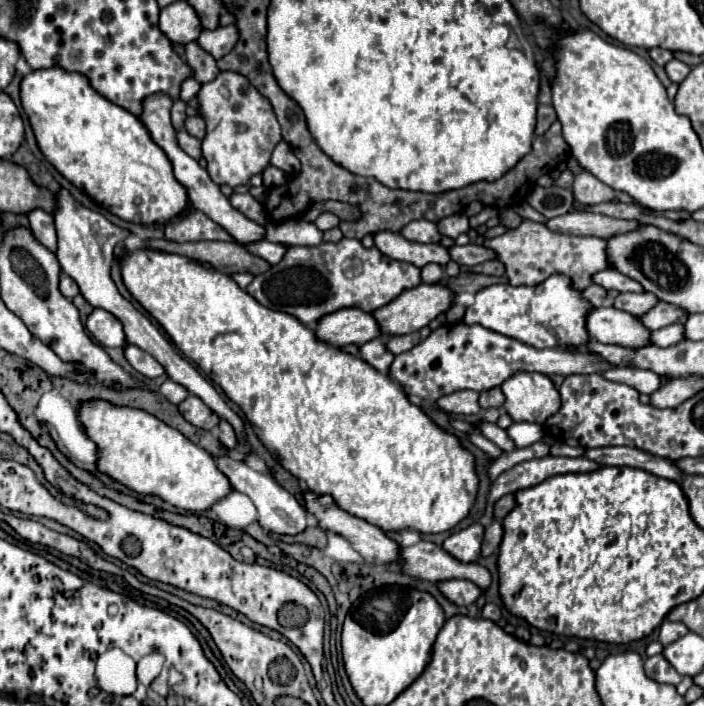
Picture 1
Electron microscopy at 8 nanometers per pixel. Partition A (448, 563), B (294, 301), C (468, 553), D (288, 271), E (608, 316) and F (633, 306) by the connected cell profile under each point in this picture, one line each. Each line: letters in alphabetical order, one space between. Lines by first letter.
A
B D
C
E
F

